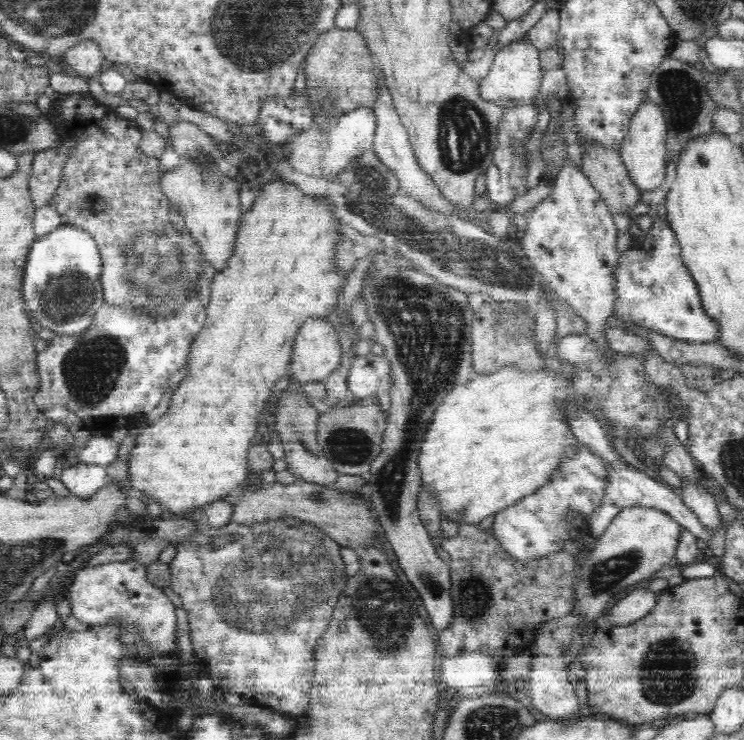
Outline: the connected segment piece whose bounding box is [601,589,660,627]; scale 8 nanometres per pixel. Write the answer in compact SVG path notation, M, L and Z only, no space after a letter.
M642 589L628 592L607 612L601 626L626 626L628 623L640 620L652 612L654 604L657 604L656 606L660 604L656 603L656 596L658 594Z

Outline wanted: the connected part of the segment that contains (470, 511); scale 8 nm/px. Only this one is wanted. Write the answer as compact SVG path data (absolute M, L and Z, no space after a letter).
M513 363L494 374L476 373L466 384L453 386L433 414L418 457L421 484L435 494L441 516L458 526L482 522L545 485L570 452L584 447L572 433L568 412L566 422L560 412L566 398L576 404L574 384L566 376L521 370Z

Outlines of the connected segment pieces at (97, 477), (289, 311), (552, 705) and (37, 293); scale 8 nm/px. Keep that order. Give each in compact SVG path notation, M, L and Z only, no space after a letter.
M78 462L69 464L60 474L62 484L68 489L69 495L88 498L98 492L98 488L107 482L105 466Z
M284 180L270 182L261 188L260 194L257 194L251 209L243 212L238 232L233 248L233 255L227 262L224 269L216 272L211 282L210 301L205 308L205 324L202 331L194 339L192 349L189 352L189 363L187 364L188 374L177 384L169 407L166 413L158 420L150 423L140 430L135 447L131 450L129 456L129 465L127 477L130 479L130 486L145 496L151 496L152 500L148 502L158 502L165 511L165 516L176 515L178 517L187 515L191 510L204 506L218 497L225 497L231 490L247 477L249 450L252 448L256 430L258 430L258 420L260 414L265 412L268 398L276 393L276 382L288 374L288 368L291 364L291 354L293 344L298 331L310 318L326 317L333 306L339 301L342 294L346 278L344 270L337 270L336 266L336 238L340 238L340 232L336 228L336 218L330 216L328 208L324 202L316 202L308 195L302 193L301 188L294 184L284 184Z
M534 656L530 678L526 680L528 695L536 710L548 718L570 720L580 710L575 687L568 681L565 658Z
M60 225L56 230L37 237L26 262L26 274L22 294L26 294L26 308L34 314L40 329L50 330L58 335L74 335L86 331L92 324L97 310L105 304L101 287L102 261L97 242L83 228L74 225Z

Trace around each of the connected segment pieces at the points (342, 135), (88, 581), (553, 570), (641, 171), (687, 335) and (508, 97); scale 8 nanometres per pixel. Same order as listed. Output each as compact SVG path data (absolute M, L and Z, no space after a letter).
M358 107L337 120L338 126L328 133L329 142L321 164L321 176L325 174L332 182L339 178L340 172L346 172L360 154L373 150L377 129L375 109L368 107Z
M138 560L112 562L103 566L88 567L78 570L69 578L66 595L70 599L71 614L81 622L94 628L98 625L116 624L122 629L120 639L126 648L137 649L138 641L146 641L157 654L176 652L177 609L166 594L150 582L147 570Z
M476 526L460 528L460 536L443 540L439 550L449 564L454 616L450 626L438 636L442 658L454 658L460 654L471 654L470 652L491 652L496 661L508 666L508 662L520 650L530 649L544 622L570 614L571 599L575 598L574 578L578 574L578 566L575 557L568 552L561 551L528 563L518 563L498 540L492 538L492 532L480 532L480 528Z
M648 97L642 103L643 106L639 107L639 110L635 112L634 119L618 151L634 185L638 187L640 192L646 193L656 191L666 179L665 141L667 124L663 118L663 111L659 106L649 101Z
M660 218L654 228L644 236L644 240L638 242L630 250L630 254L618 256L618 264L614 266L614 313L612 316L621 326L638 326L643 330L660 333L667 337L674 337L680 341L688 341L698 344L712 344L718 342L719 324L712 317L708 317L702 308L698 285L692 278L690 271L683 264L682 249L675 232L668 228L668 224Z
M519 40L500 48L495 55L489 74L479 83L480 97L500 107L516 107L519 106L518 102L533 102L544 78L538 48Z

